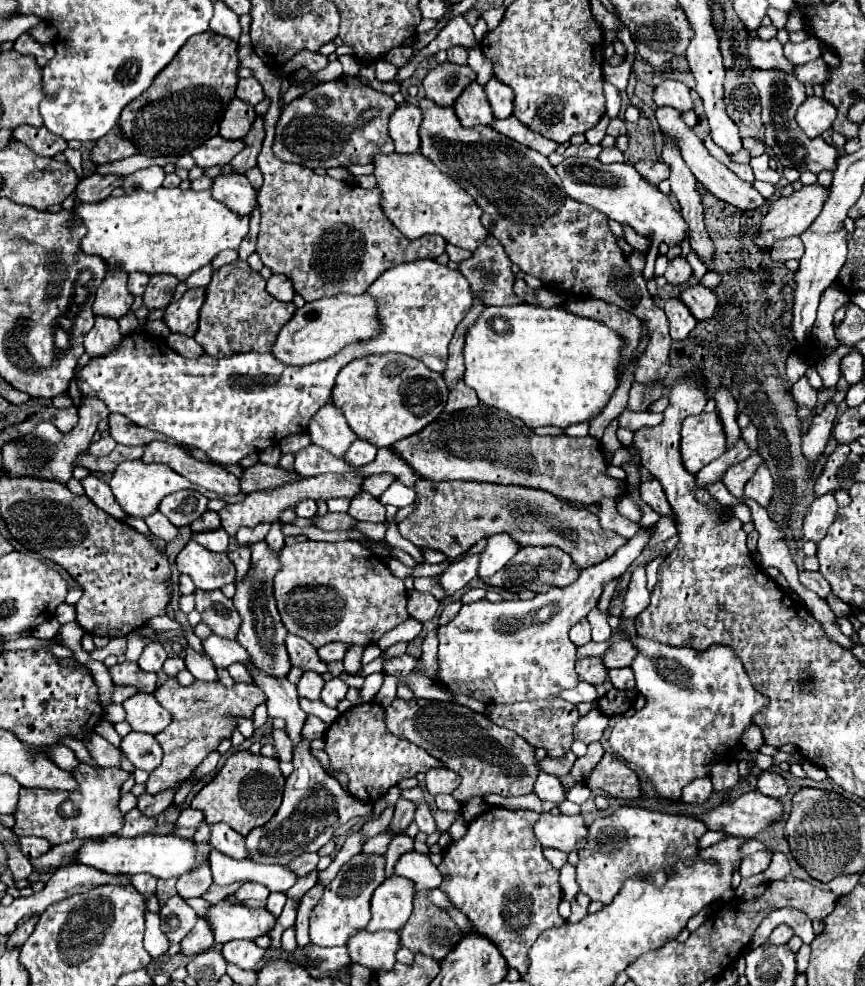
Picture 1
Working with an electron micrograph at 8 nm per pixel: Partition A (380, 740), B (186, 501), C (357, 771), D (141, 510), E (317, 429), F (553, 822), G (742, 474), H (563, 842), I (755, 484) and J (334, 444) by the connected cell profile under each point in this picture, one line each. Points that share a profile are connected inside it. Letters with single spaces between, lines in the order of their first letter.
A C
B
D
E J
F H
G
I

